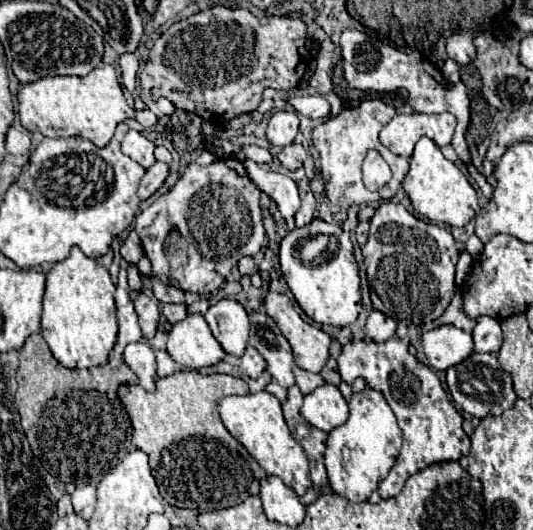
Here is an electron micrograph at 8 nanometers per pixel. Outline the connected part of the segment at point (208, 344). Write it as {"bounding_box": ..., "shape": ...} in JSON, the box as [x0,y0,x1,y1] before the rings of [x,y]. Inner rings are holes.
{"bounding_box":[167,315,227,369],"shape":[[[189,315],[173,325],[167,341],[167,353],[187,369],[217,365],[227,355],[221,343],[213,337],[203,315]]]}

